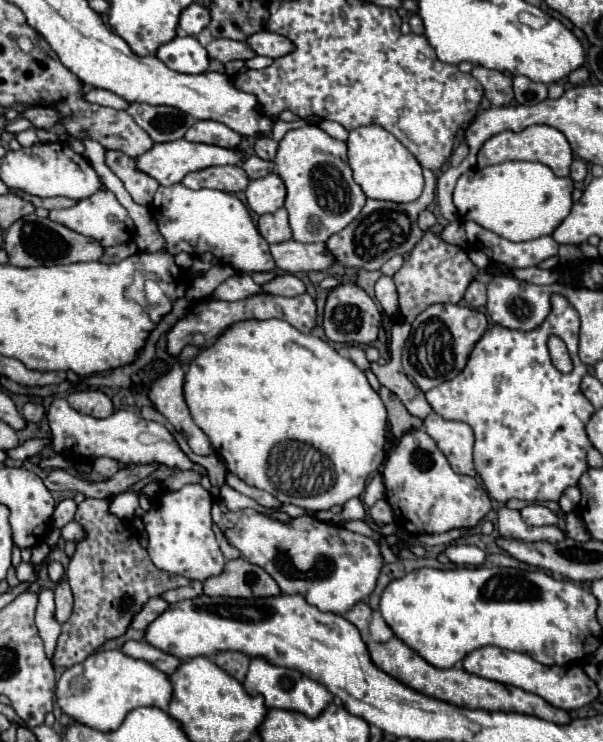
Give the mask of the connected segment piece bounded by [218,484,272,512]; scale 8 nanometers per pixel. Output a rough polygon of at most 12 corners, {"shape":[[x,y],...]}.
{"shape":[[226,484],[220,488],[218,500],[230,510],[254,508],[272,512],[256,504],[252,498],[232,490]]}

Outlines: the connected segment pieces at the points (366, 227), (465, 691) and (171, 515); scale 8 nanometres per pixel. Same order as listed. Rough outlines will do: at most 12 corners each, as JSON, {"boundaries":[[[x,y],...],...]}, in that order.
{"boundaries":[[[424,170],[418,200],[366,200],[326,246],[348,268],[380,270],[424,236],[418,214],[434,200]],[[402,640],[368,642],[372,662],[430,698],[568,724],[540,696],[438,670]],[[186,484],[142,516],[156,568],[200,582],[226,558],[214,498]]]}

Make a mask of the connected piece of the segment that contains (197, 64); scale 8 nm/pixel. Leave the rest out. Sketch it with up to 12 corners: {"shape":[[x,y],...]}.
{"shape":[[176,36],[156,52],[168,68],[202,74],[206,48],[194,36]]}

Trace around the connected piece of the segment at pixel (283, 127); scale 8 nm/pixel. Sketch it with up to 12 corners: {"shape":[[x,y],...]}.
{"shape":[[305,119],[294,122],[278,120],[272,129],[272,138],[279,142],[288,130],[307,125]]}

